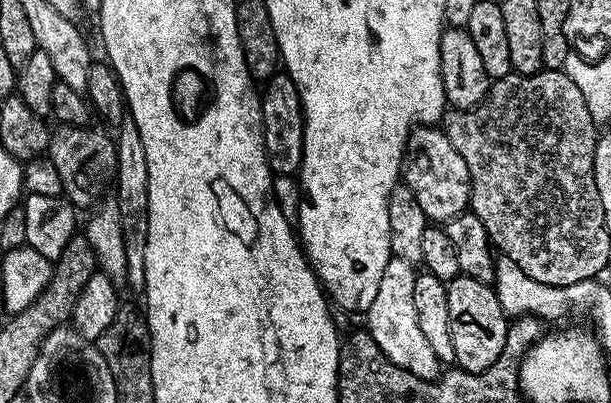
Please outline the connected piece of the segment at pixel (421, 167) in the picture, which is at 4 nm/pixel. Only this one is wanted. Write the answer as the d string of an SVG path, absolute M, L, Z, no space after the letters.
M423 125L414 128L406 140L403 184L412 189L421 212L432 223L447 223L467 210L471 195L471 174L464 157L448 141L441 128Z

